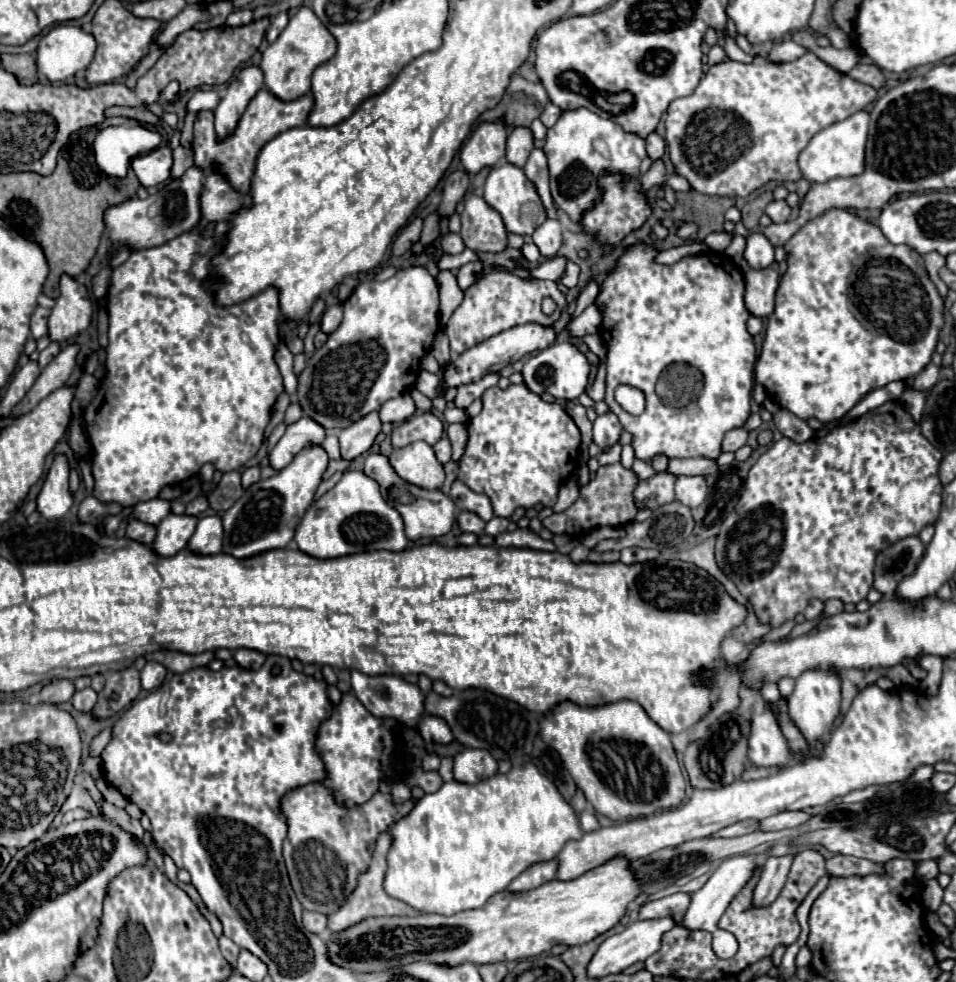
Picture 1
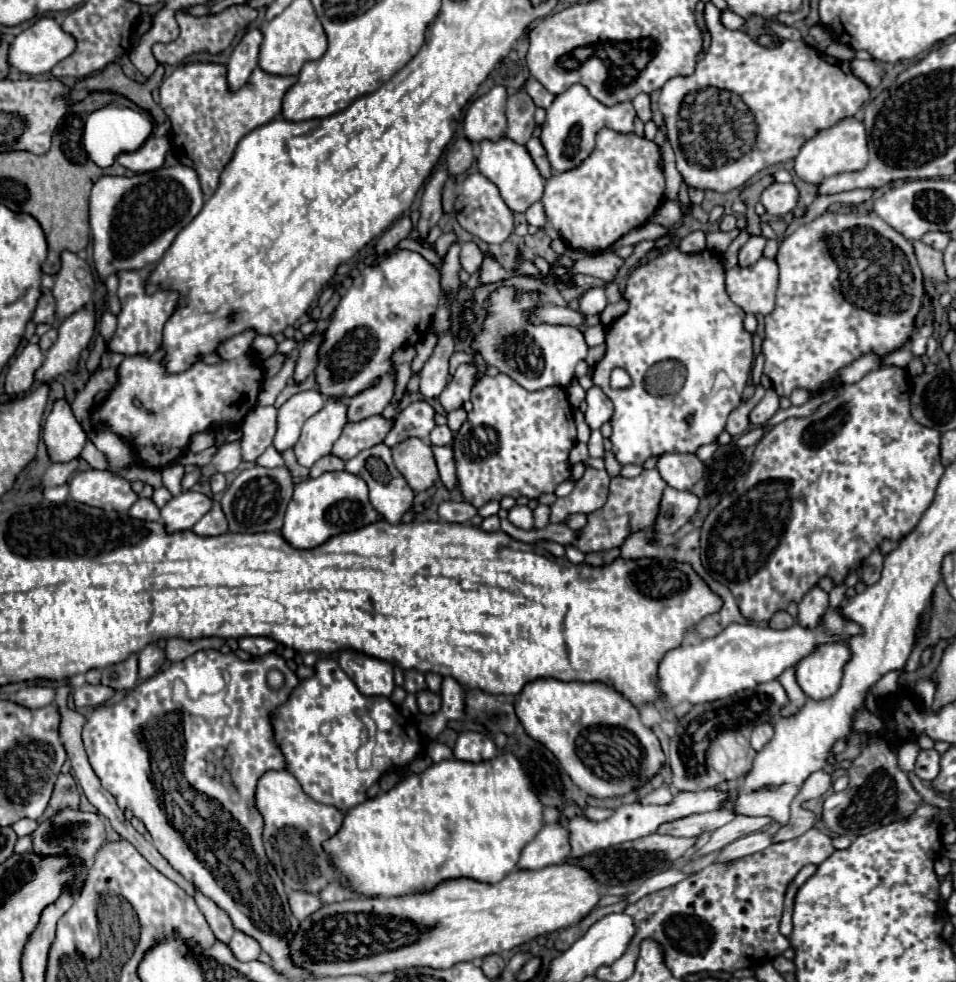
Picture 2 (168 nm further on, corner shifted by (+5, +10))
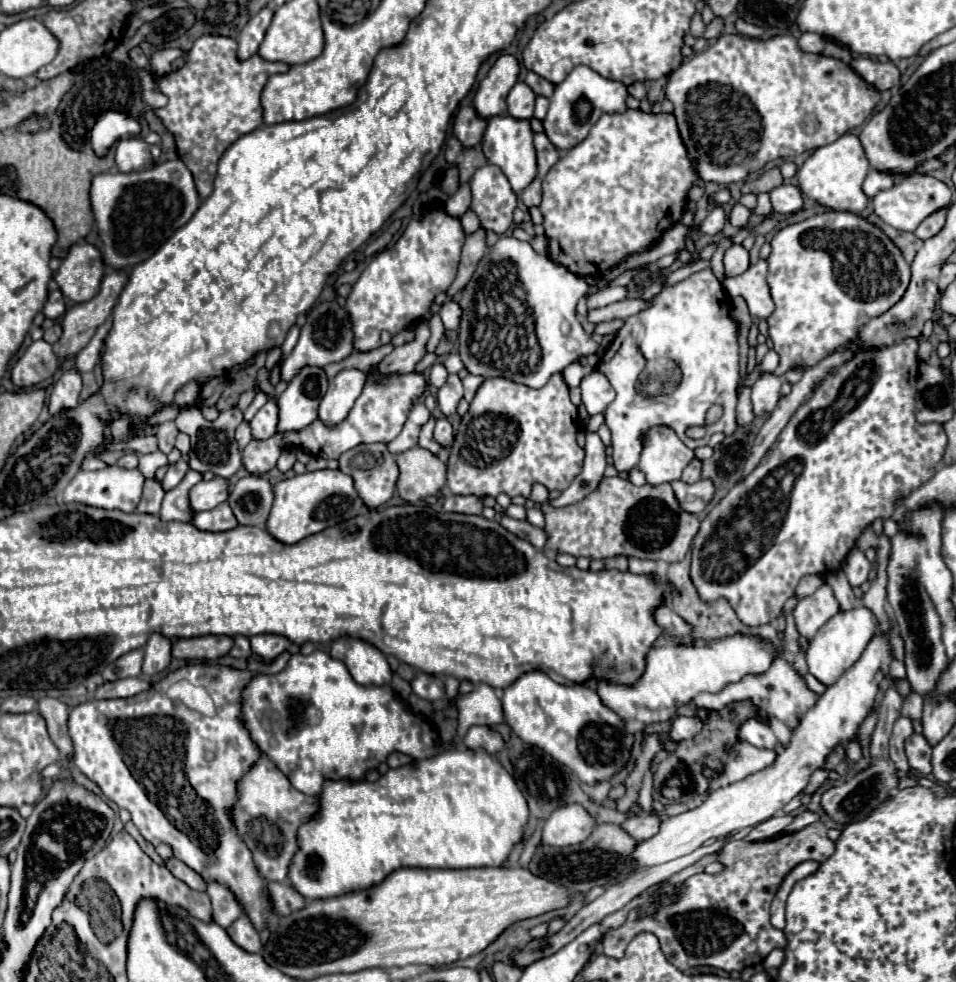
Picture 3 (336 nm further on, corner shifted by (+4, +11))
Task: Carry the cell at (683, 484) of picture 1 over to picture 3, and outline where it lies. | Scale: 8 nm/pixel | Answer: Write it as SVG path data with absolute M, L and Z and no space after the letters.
M662 426L652 428L644 436L644 450L638 462L638 470L646 474L652 486L680 480L682 470L694 460L694 450L690 450L674 430Z

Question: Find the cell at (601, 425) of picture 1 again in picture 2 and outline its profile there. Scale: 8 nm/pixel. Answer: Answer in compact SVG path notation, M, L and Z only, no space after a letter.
M595 385L587 391L587 411L585 411L585 421L591 429L599 429L603 423L607 423L613 415L613 403L611 399L601 391L597 389Z

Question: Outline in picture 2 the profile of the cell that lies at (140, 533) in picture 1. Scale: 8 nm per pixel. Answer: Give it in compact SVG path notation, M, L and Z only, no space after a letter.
M147 497L137 499L133 503L133 507L129 509L129 515L135 519L143 519L143 521L159 521L159 517L161 517L157 505L153 505L153 501Z

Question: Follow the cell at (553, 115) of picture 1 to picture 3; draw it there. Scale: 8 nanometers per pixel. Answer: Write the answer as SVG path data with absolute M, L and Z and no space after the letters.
M528 72L528 74L526 74L526 78L524 78L524 82L534 90L534 94L536 94L536 96L550 98L550 96L552 96L552 92L554 92L554 86L552 86L548 80L544 80L542 76L534 74L534 72Z

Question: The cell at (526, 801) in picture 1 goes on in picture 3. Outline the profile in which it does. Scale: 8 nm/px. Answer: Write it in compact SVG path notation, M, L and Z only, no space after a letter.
M446 750L434 758L428 760L420 760L396 770L388 770L380 780L376 782L326 782L326 788L320 796L320 812L314 820L302 824L302 828L298 830L298 842L300 842L300 850L292 860L292 868L290 868L290 882L292 886L306 896L308 900L316 900L316 898L332 898L332 896L342 896L342 894L350 894L350 892L358 892L358 890L366 890L372 886L382 884L382 880L386 880L386 876L390 876L390 872L398 870L398 868L482 868L482 866L502 866L506 862L506 858L510 856L512 848L522 840L524 836L524 828L528 824L528 802L522 796L522 792L518 790L514 778L506 772L506 768L500 764L498 758L490 756L486 750Z

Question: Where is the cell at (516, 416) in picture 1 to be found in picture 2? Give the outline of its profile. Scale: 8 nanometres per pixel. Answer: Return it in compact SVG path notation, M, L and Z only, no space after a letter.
M499 373L495 377L483 377L471 391L473 409L465 425L457 431L453 439L455 467L457 467L457 491L463 501L469 501L475 507L485 505L487 501L501 501L505 495L517 499L537 499L541 493L553 493L559 483L571 477L569 451L575 445L575 421L573 411L567 401L567 393L561 387L545 387L541 391L529 393L517 385L511 377Z

